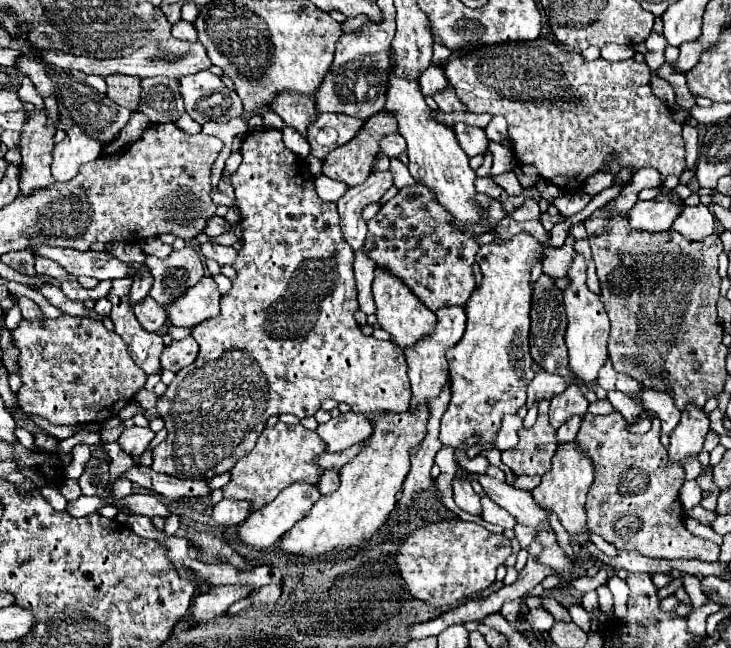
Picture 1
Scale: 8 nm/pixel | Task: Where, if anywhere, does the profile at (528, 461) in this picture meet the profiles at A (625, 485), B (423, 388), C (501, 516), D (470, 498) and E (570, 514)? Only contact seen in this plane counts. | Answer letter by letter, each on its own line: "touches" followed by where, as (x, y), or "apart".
A: apart
B: apart
C: apart
D: apart
E: touches (551, 462)

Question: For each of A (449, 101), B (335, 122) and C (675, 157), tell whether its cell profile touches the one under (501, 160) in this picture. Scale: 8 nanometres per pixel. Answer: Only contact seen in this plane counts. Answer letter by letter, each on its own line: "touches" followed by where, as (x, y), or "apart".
A: apart
B: apart
C: touches (513, 155)

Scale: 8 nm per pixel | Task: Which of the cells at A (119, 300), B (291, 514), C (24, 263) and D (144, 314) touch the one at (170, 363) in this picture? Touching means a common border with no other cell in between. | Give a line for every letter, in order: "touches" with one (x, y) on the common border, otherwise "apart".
A: touches (160, 357)
B: apart
C: apart
D: apart

